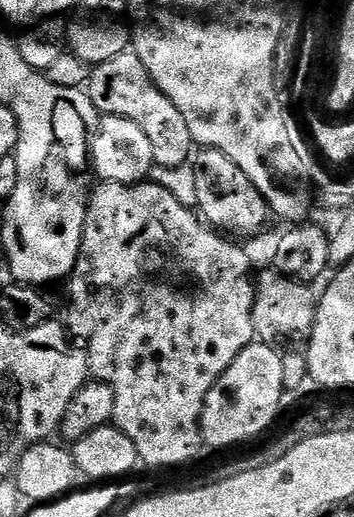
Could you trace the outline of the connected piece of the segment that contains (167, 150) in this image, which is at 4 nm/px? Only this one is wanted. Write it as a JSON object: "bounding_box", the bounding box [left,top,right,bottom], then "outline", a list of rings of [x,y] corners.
{"bounding_box":[88,49,196,168],"outline":[[[128,49],[112,57],[112,61],[97,64],[90,72],[88,94],[102,115],[128,117],[128,121],[136,121],[136,125],[144,129],[152,144],[152,157],[159,168],[182,167],[191,162],[196,144],[188,133],[188,125],[184,125],[184,117],[180,117],[180,109],[160,93],[148,69],[144,69],[144,61],[140,61],[133,50]]]}

